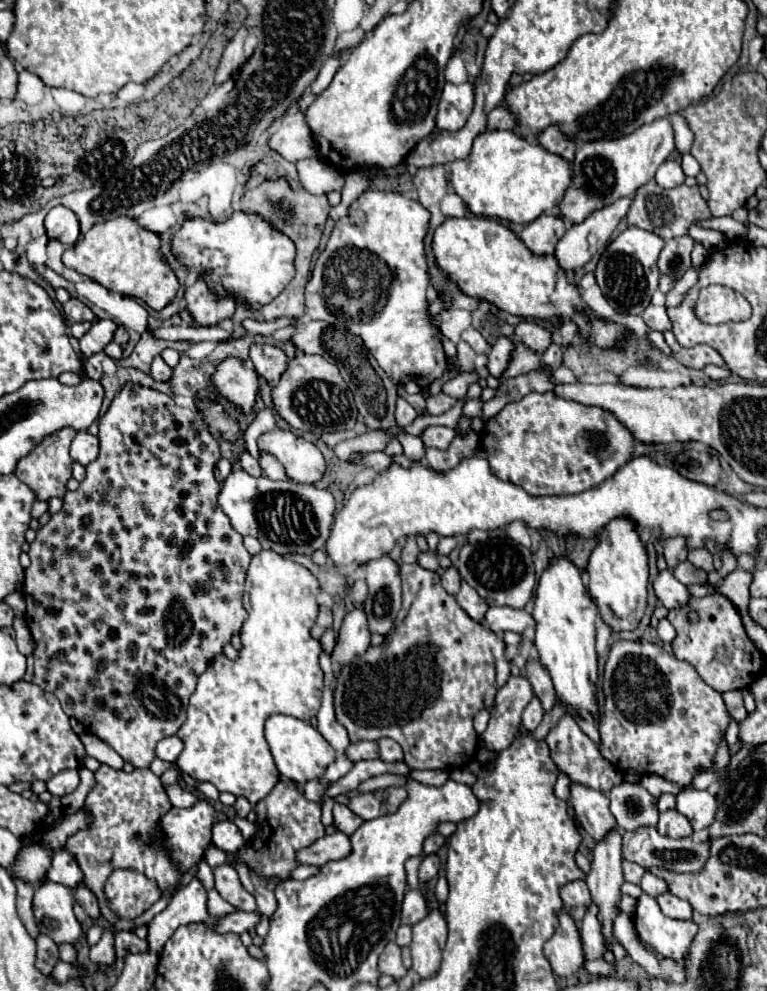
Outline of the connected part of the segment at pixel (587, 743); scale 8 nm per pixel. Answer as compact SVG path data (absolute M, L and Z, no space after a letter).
M564 715L560 717L560 721L550 729L546 743L550 747L552 759L558 765L560 771L568 773L568 777L572 779L572 783L580 783L580 785L588 785L592 789L600 789L600 791L610 791L614 785L620 785L624 781L620 769L616 769L610 761L606 761L600 751L596 749L594 741L582 733L582 729L576 725L574 717Z

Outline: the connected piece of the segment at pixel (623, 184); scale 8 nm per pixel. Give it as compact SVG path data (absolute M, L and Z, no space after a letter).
M660 117L652 123L646 123L632 131L630 135L612 139L612 141L588 141L576 151L574 159L574 179L568 187L568 193L560 201L560 215L570 219L572 223L584 221L584 215L592 213L592 209L600 209L610 205L618 197L626 197L636 193L640 185L650 181L660 163L668 159L674 151L674 131L668 117Z

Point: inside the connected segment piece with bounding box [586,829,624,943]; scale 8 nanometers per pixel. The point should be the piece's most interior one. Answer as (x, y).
(604, 881)

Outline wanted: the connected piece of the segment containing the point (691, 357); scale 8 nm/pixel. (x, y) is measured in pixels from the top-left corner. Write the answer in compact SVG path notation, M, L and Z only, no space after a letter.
M664 331L664 339L668 347L672 349L672 355L686 367L690 369L704 369L704 365L714 363L714 365L724 365L724 359L716 349L710 345L694 345L694 347L682 347L672 331Z

